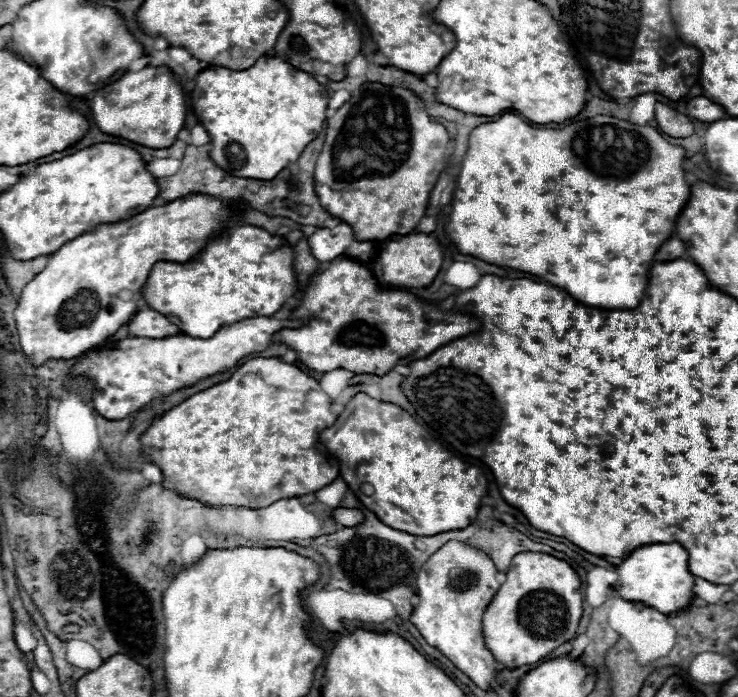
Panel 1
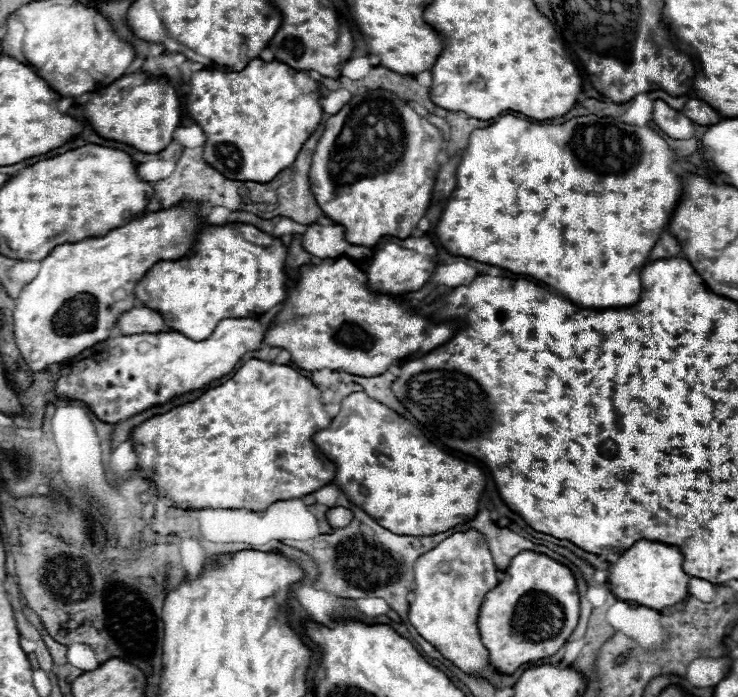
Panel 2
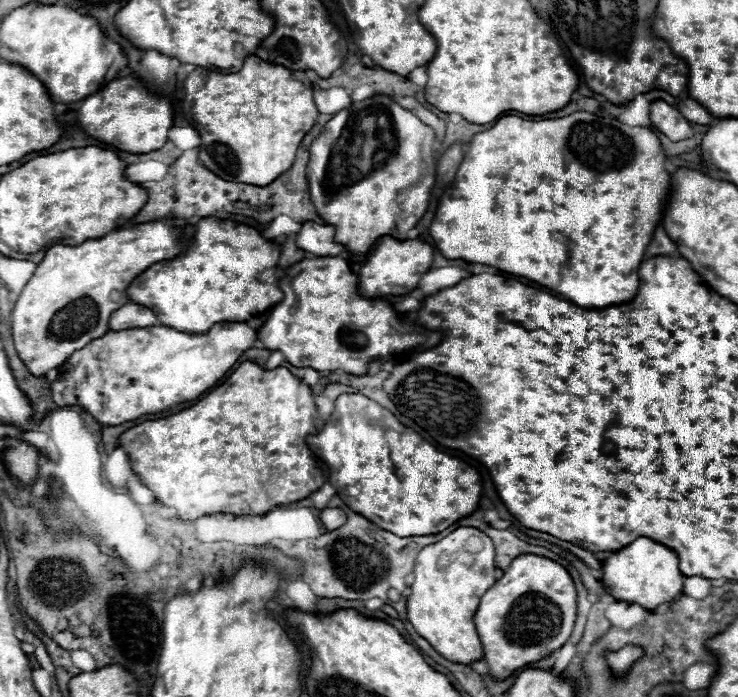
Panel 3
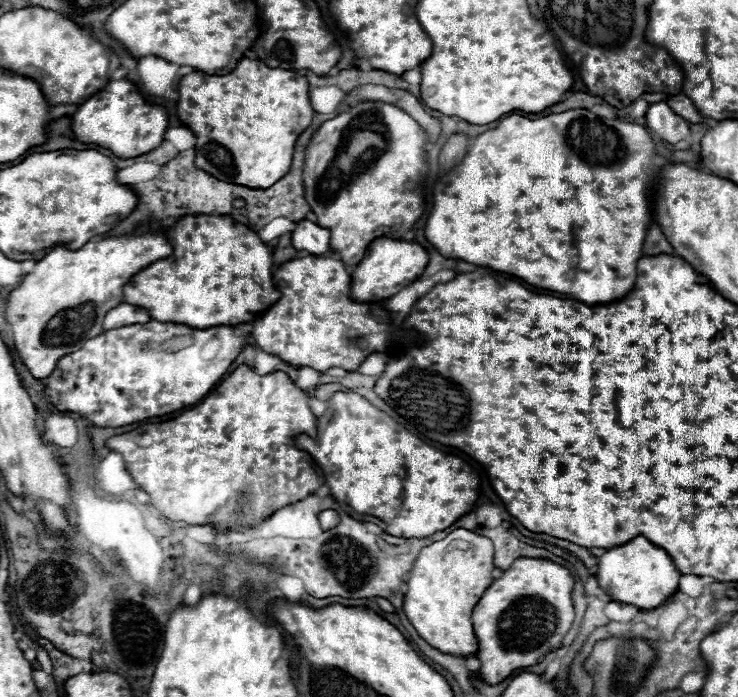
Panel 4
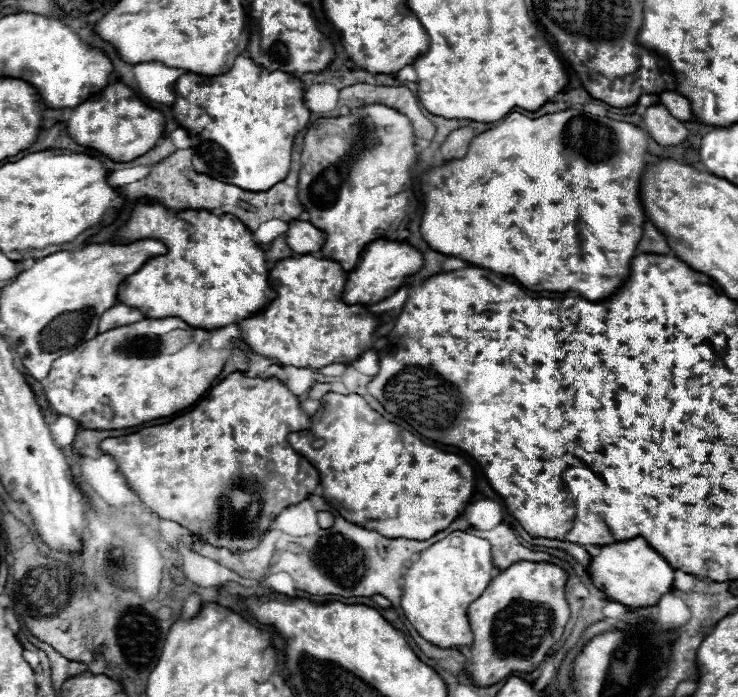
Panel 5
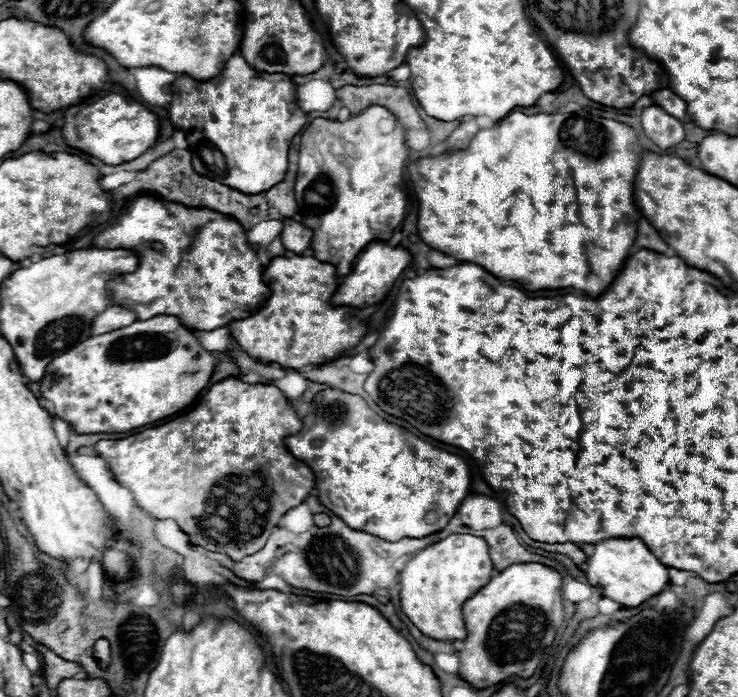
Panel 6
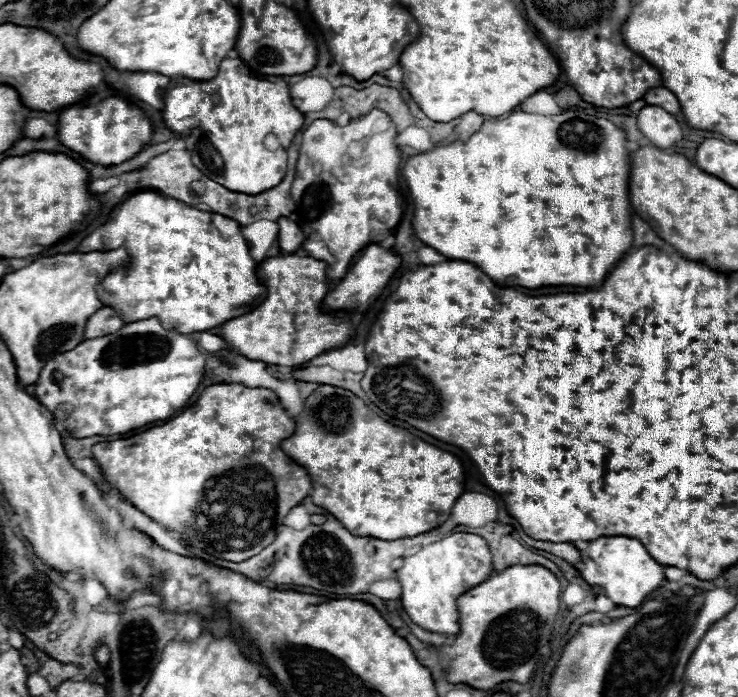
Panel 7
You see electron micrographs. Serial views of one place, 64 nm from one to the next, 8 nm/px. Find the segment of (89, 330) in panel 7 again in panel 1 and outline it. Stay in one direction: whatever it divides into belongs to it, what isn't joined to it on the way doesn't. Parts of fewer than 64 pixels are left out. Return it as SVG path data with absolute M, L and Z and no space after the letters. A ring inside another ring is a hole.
M146 308L146 310L138 310L128 320L128 334L146 336L146 338L164 338L164 336L180 334L180 330L164 314Z

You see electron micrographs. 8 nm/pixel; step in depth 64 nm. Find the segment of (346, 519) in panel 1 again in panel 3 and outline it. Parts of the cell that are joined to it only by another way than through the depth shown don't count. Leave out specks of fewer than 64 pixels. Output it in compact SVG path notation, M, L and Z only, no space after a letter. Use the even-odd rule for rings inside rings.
M324 508L320 512L320 520L326 530L336 530L346 522L346 514L340 508Z

